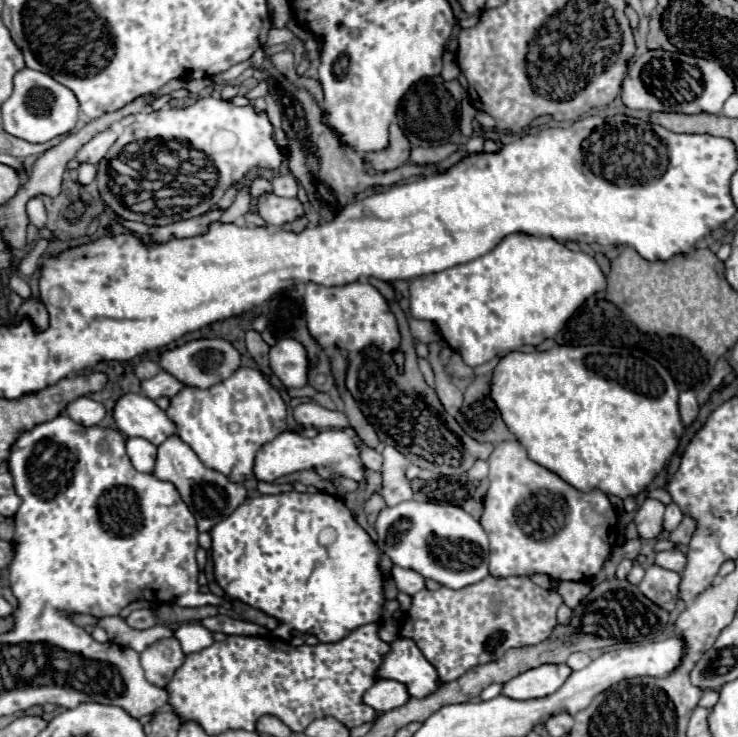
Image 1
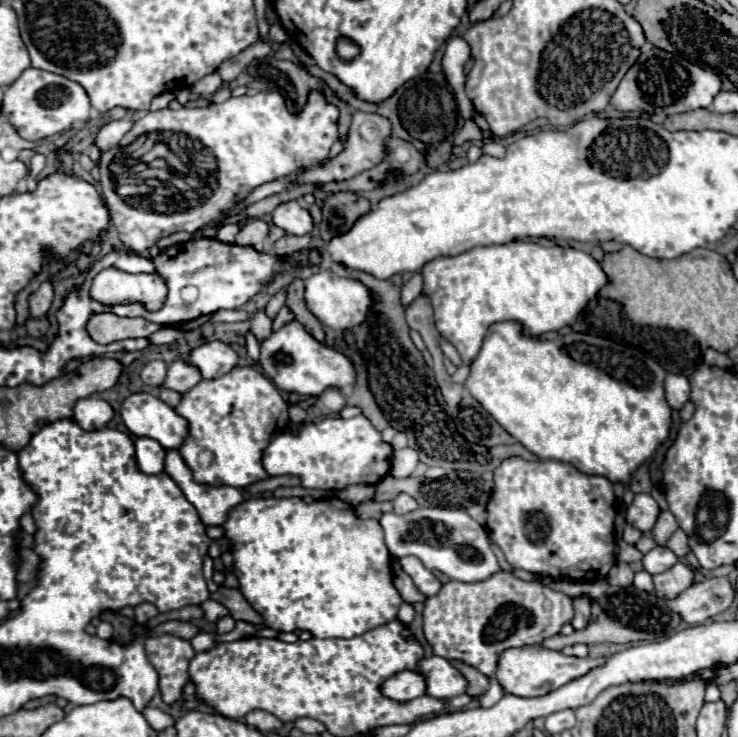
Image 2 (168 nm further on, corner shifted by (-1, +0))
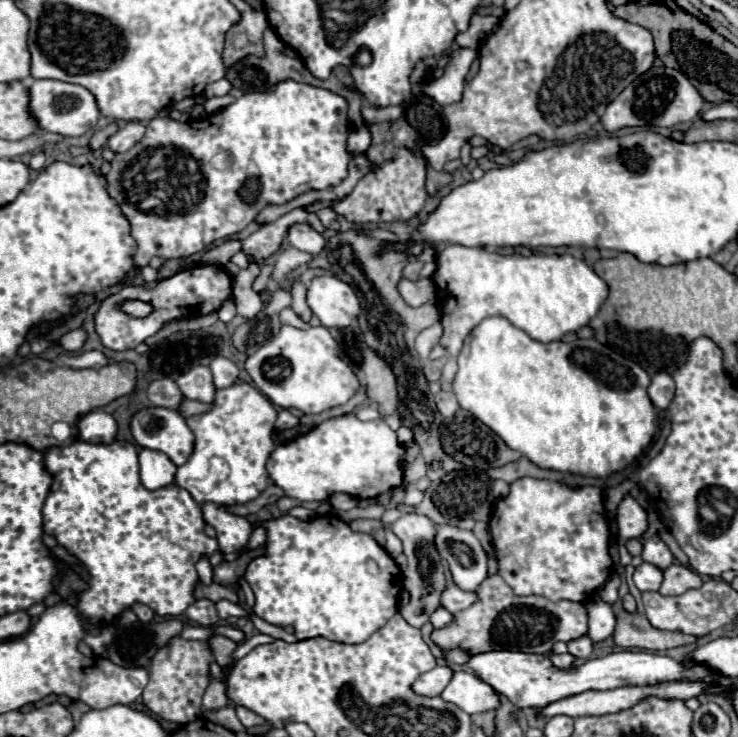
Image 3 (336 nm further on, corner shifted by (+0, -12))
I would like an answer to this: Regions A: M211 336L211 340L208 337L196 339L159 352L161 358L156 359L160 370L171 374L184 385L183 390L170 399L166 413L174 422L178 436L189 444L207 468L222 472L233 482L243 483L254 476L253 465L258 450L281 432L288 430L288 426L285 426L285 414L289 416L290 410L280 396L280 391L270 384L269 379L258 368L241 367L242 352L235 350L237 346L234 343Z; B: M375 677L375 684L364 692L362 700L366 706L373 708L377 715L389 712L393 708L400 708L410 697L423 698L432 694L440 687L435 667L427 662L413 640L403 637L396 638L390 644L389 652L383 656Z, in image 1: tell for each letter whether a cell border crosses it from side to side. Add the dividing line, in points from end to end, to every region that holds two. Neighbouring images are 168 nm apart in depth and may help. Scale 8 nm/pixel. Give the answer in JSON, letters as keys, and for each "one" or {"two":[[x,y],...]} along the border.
{"A":{"two":[[240,367],[222,381],[209,387],[184,387]]},"B":{"two":[[376,679],[395,679],[406,688],[410,696]]}}

